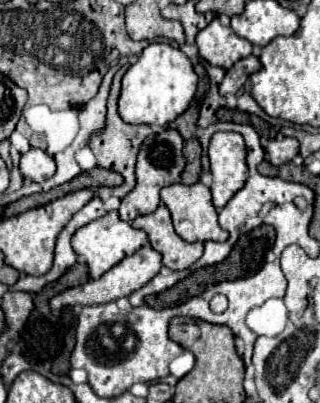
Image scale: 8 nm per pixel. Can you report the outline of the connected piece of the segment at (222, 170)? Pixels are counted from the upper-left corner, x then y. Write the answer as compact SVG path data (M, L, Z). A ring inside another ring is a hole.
M216 133L208 147L212 173L212 201L222 209L246 185L246 145L240 133Z

